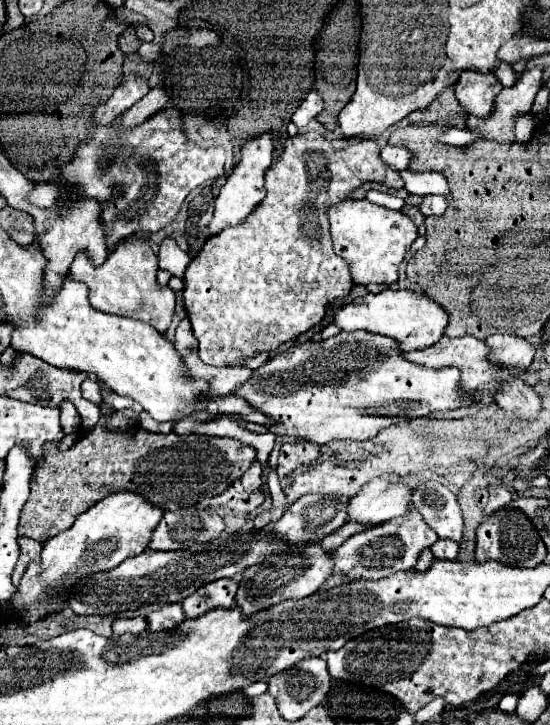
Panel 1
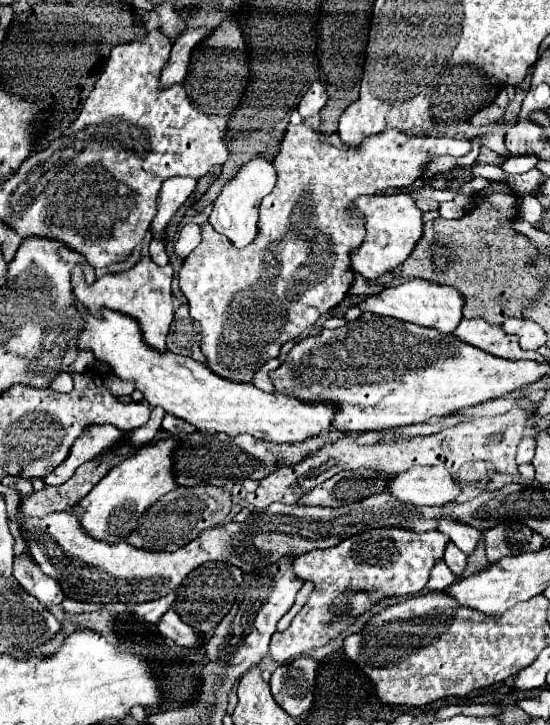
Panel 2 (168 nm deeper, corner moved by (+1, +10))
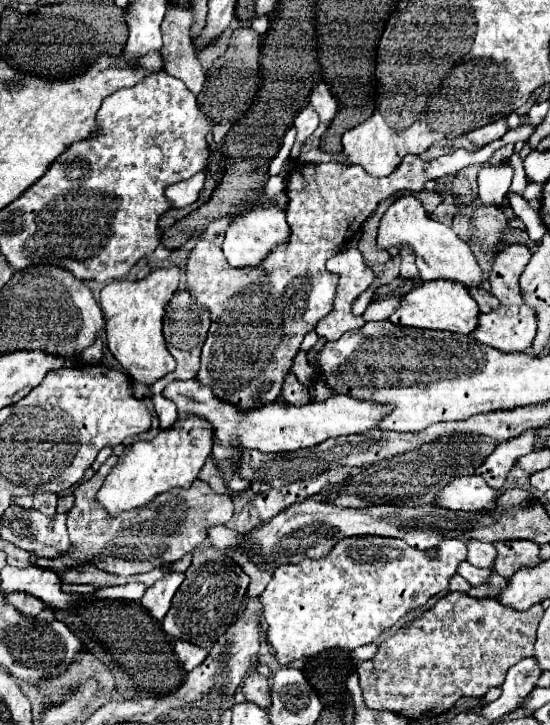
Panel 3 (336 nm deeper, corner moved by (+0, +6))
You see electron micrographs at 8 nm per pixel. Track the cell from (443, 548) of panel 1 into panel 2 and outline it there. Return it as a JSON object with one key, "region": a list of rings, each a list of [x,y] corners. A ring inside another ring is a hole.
{"region":[[[449,542],[447,550],[445,550],[445,564],[449,566],[449,570],[457,576],[463,574],[465,566],[467,566],[467,554],[461,552],[453,542]]]}

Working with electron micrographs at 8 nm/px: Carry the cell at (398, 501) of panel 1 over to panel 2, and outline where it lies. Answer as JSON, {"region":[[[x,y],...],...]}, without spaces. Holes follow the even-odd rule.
{"region":[[[413,466],[389,480],[387,492],[413,506],[443,506],[455,502],[461,488],[445,466]]]}

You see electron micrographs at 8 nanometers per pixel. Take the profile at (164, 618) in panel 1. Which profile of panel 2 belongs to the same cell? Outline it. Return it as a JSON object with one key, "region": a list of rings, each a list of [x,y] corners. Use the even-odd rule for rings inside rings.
{"region":[[[173,608],[161,618],[161,622],[157,624],[157,630],[161,632],[161,636],[165,636],[167,640],[171,640],[173,644],[177,644],[181,648],[189,648],[193,652],[197,652],[197,648],[199,648],[199,636],[193,632],[191,626],[187,626],[177,616],[177,612]]]}

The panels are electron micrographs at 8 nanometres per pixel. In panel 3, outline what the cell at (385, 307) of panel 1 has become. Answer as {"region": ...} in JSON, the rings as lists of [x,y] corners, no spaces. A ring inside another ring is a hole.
{"region":[[[430,280],[422,282],[414,290],[410,290],[390,314],[390,322],[414,328],[430,328],[430,330],[448,330],[456,334],[470,334],[476,328],[476,316],[480,314],[478,304],[468,294],[468,288],[460,282],[450,280]]]}

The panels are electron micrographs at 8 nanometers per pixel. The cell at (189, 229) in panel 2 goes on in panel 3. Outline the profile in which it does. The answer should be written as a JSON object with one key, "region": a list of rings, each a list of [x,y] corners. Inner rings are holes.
{"region":[[[180,266],[158,268],[142,280],[116,280],[114,286],[104,286],[100,292],[100,308],[106,316],[108,348],[126,372],[142,384],[152,384],[176,368],[176,360],[168,352],[162,336],[162,322],[166,306],[178,290],[178,280]]]}

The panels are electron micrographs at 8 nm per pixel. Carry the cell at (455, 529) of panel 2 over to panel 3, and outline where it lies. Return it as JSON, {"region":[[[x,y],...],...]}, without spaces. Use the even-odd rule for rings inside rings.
{"region":[[[468,540],[466,542],[468,548],[468,562],[478,566],[478,568],[490,568],[494,564],[494,556],[496,556],[496,548],[494,544],[482,542],[482,540]]]}

